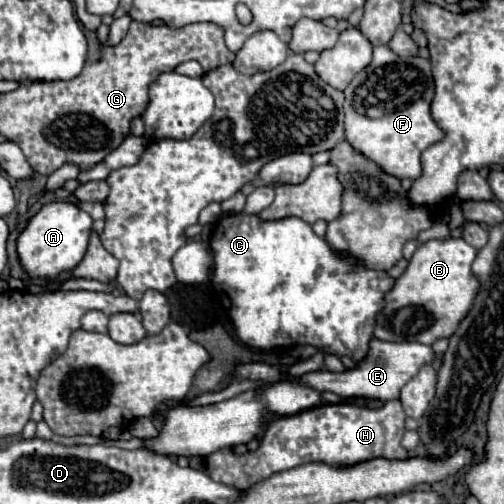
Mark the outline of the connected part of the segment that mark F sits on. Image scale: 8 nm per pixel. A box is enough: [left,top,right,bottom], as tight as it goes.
[345,46,443,178]

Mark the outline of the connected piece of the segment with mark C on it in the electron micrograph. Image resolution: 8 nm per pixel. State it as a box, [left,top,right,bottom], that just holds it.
[211,214,393,360]

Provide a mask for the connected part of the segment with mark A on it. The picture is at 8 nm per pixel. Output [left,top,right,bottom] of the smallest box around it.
[17,202,91,280]

